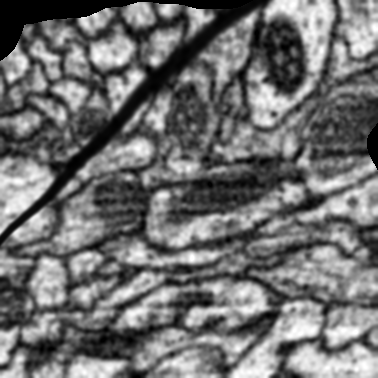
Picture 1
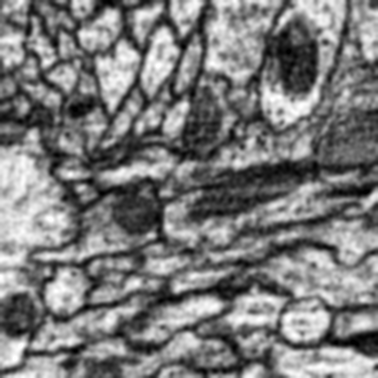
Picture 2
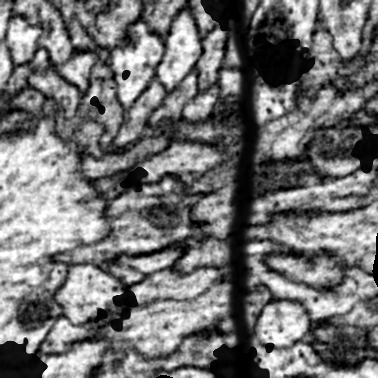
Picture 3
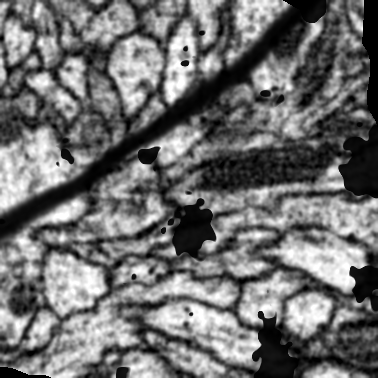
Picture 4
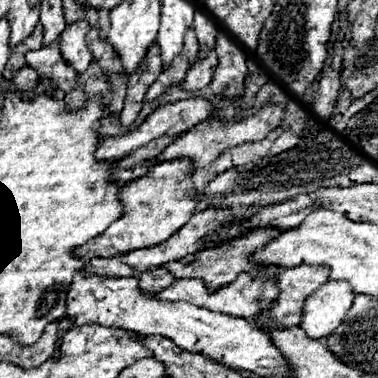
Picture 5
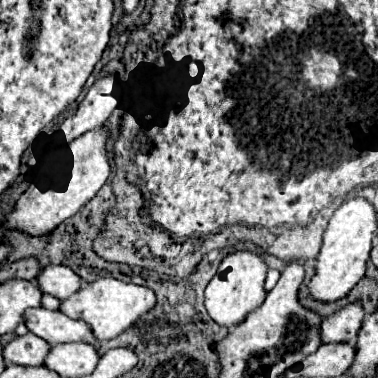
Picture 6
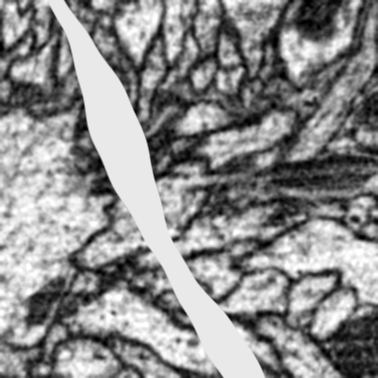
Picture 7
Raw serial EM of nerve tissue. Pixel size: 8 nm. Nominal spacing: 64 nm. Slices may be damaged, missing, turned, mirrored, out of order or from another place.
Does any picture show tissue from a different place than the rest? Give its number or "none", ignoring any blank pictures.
6

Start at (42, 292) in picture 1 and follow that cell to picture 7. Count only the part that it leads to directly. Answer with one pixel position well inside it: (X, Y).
(120, 311)

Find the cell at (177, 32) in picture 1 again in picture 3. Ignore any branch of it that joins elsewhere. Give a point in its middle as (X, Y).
(158, 14)

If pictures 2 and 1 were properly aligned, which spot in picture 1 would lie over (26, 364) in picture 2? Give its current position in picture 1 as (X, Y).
(19, 357)

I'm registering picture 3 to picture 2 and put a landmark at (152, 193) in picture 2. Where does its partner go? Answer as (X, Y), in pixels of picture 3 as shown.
(174, 192)

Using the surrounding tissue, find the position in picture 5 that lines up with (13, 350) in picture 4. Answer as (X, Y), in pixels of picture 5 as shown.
(24, 353)

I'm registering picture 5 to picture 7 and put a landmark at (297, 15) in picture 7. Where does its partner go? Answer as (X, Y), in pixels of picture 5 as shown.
(270, 37)

